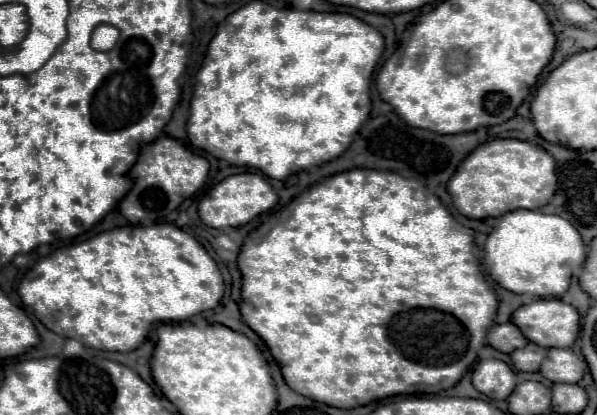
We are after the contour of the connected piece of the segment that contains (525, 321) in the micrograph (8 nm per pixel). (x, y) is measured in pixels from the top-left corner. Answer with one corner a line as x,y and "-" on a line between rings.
536,299
530,305
522,305
514,311
512,321
532,343
540,347
572,347
580,331
578,311
560,299

